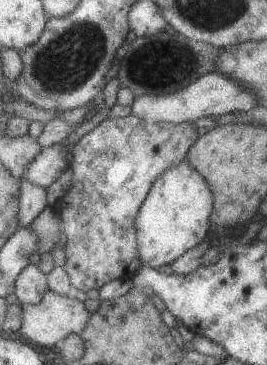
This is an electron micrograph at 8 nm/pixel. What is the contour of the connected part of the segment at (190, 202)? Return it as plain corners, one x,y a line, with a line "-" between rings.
186,158
179,164
167,167
152,182
135,217
137,258
141,266
157,270
202,242
208,234
212,208
213,195
207,183
188,165

